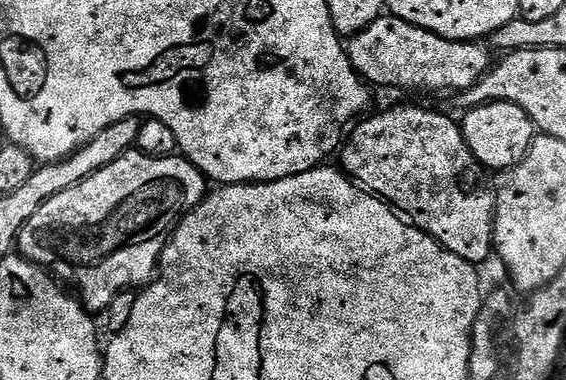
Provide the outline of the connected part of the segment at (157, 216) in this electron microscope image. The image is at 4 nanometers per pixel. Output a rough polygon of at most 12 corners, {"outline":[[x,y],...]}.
{"outline":[[128,152],[45,200],[17,250],[88,311],[156,277],[208,193]]}

